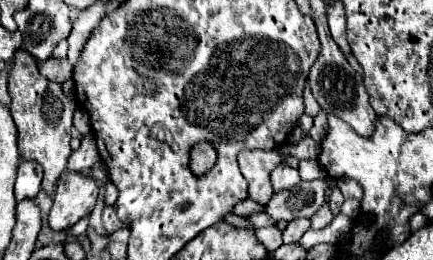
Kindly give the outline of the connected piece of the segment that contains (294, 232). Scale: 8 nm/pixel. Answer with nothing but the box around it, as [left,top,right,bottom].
[282,219,310,243]

